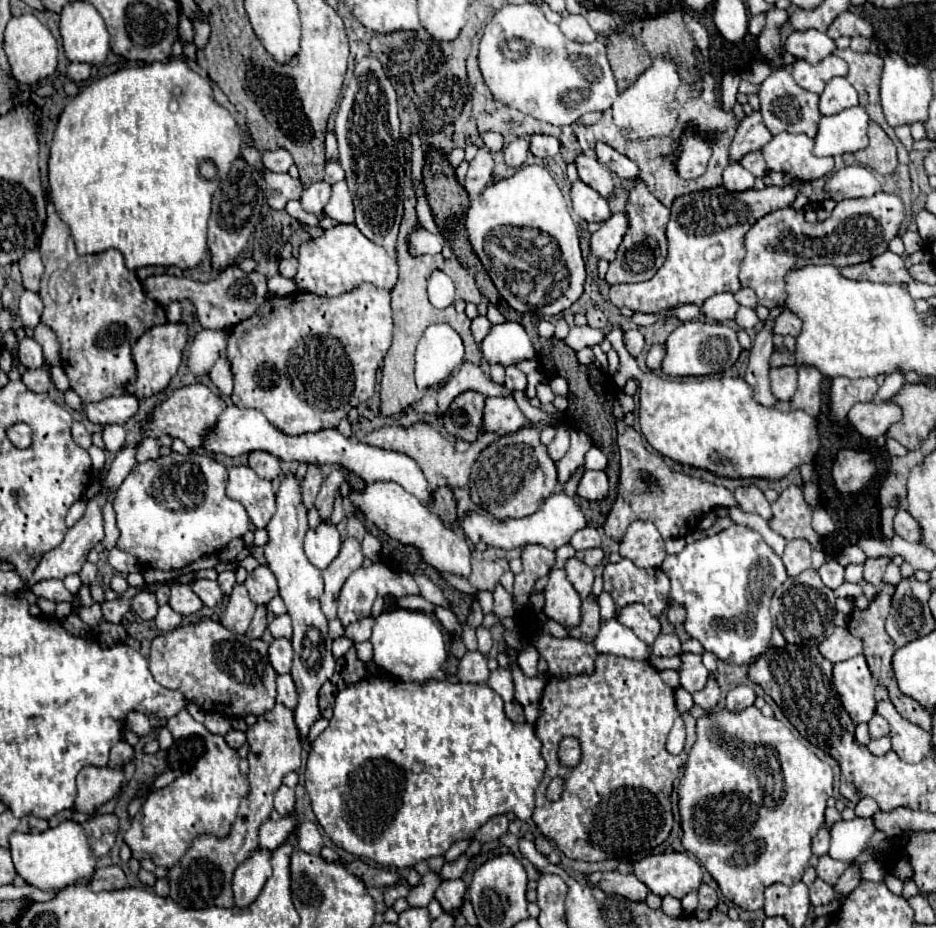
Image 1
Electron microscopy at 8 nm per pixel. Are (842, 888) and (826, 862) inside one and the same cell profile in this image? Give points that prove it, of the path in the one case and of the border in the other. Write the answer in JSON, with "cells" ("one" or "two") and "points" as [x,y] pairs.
{"cells":"two","points":[[833,885],[836,884],[838,878],[848,869],[849,865]]}

